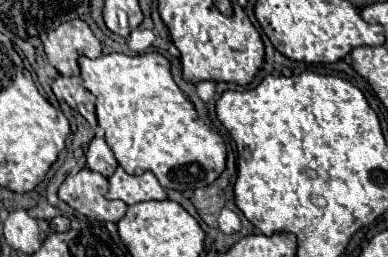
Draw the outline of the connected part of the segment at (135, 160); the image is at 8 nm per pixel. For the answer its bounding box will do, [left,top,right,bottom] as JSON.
[79,52,227,192]

